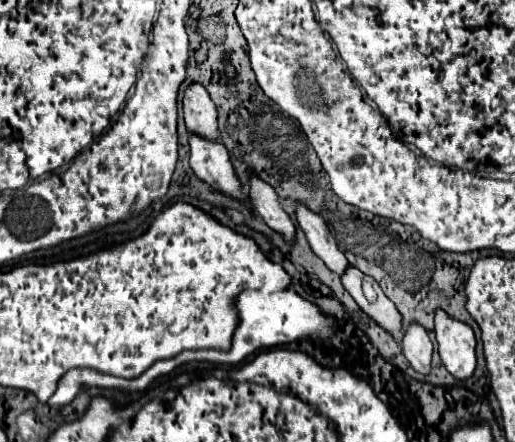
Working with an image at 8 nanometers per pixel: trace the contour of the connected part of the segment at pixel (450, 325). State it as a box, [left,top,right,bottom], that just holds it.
[435,312,475,380]

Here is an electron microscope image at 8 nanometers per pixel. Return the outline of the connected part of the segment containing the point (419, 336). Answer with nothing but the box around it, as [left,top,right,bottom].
[403,324,433,374]

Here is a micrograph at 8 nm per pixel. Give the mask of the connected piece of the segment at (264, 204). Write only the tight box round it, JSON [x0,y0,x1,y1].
[249,176,295,244]

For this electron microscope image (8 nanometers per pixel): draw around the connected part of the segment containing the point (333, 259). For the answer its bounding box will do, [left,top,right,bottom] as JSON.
[297,204,349,276]

